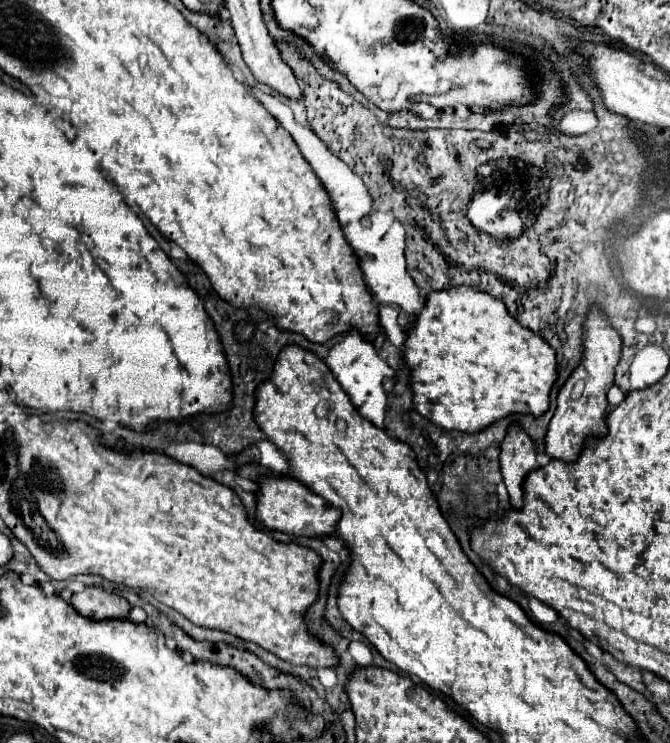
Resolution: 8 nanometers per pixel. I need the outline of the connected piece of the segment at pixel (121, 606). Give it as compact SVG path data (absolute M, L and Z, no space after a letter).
M88 586L82 592L70 598L72 606L86 618L92 620L106 620L106 618L126 618L130 612L130 604L126 598L118 594L104 592L100 588Z

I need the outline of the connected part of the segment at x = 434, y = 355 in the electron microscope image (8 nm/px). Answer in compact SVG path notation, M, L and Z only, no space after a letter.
M454 286L454 288L446 288L442 292L430 292L428 300L424 302L424 308L422 312L414 318L414 324L412 328L408 330L406 334L406 340L404 340L404 364L406 368L410 370L410 378L408 378L408 386L412 390L412 404L414 404L414 410L428 418L430 422L434 422L436 426L442 426L446 430L460 430L460 432L478 432L486 426L490 426L492 422L512 414L512 412L518 412L518 414L534 414L534 416L540 416L542 412L548 410L548 396L550 396L550 388L552 384L556 382L556 352L550 344L546 344L544 338L540 338L538 334L534 334L532 330L520 326L506 310L504 302L498 300L498 298L492 298L490 294L486 292L480 292L476 288L470 288L470 286Z

